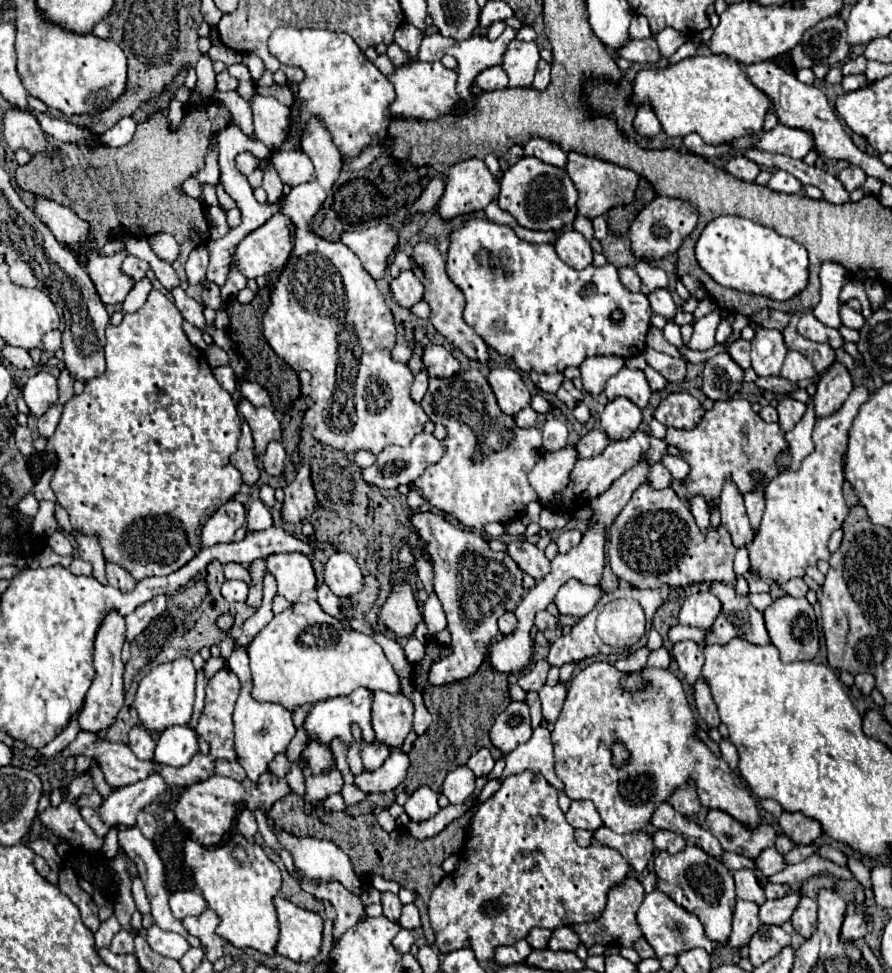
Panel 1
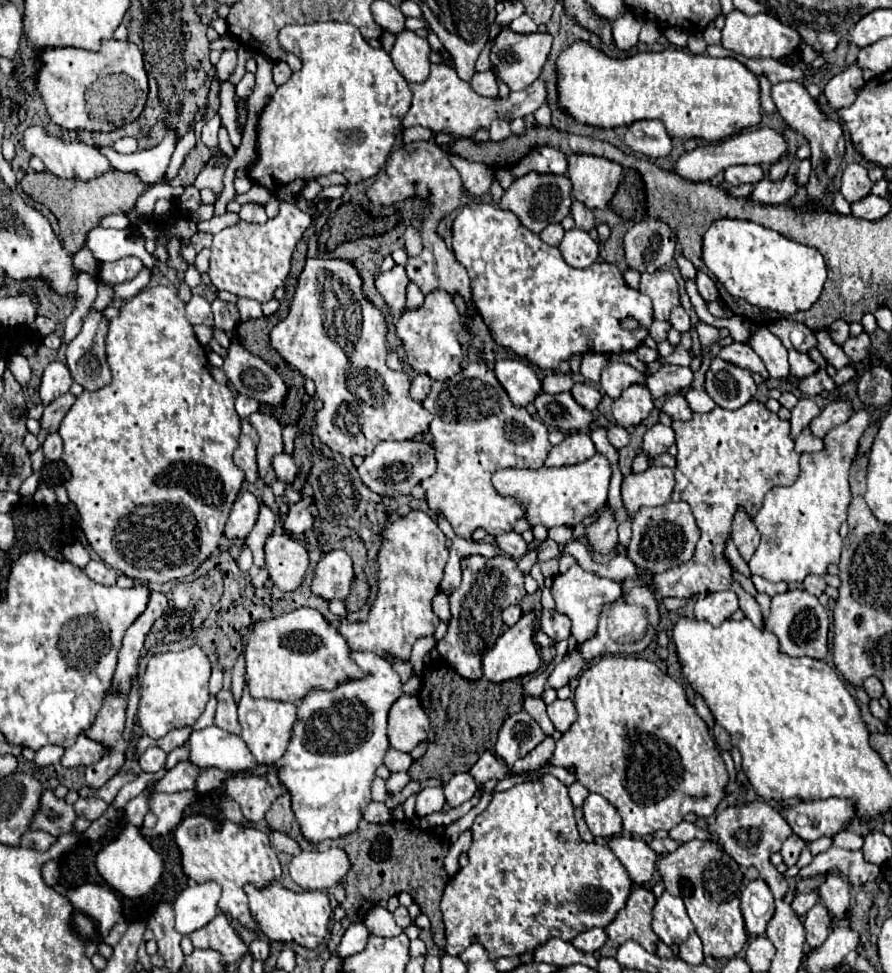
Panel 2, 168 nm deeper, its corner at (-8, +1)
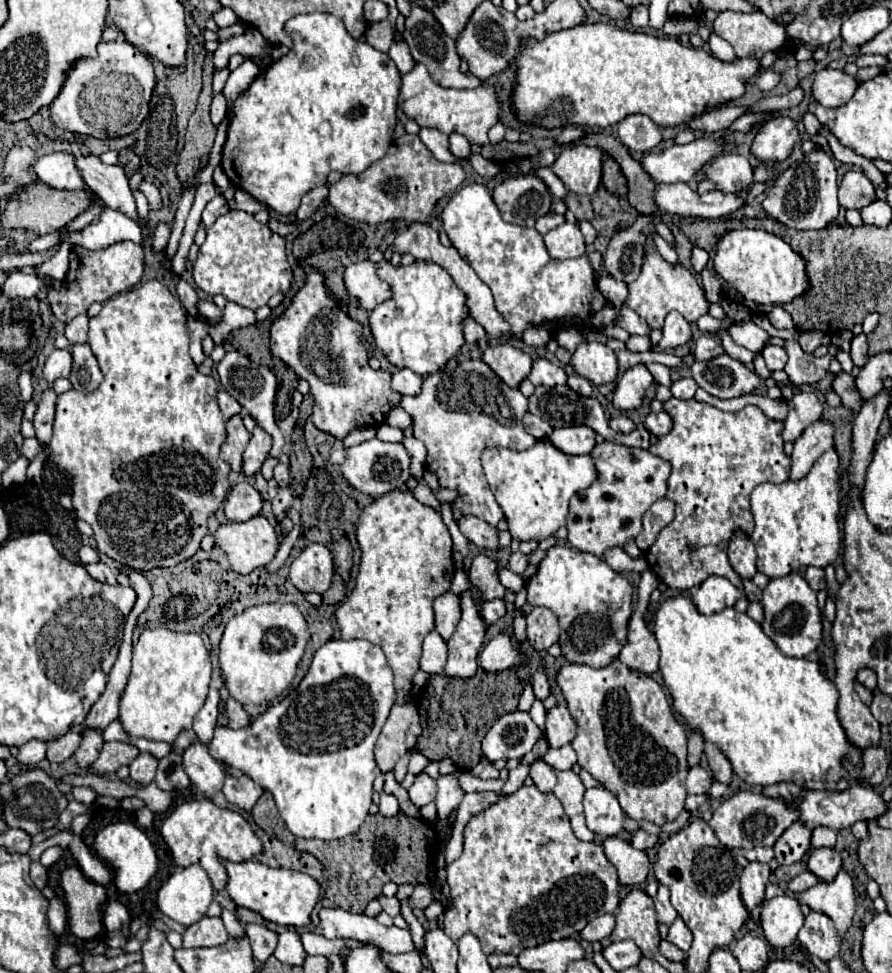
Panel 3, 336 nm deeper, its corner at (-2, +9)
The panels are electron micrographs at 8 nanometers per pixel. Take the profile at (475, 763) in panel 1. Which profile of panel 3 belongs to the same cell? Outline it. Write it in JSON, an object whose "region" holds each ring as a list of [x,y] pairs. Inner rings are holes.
{"region":[[[480,757],[480,761],[478,761],[478,765],[474,765],[472,769],[470,769],[470,773],[474,775],[474,777],[480,777],[480,779],[496,779],[498,775],[500,775],[500,771],[494,767],[494,763],[488,759],[488,757]]]}

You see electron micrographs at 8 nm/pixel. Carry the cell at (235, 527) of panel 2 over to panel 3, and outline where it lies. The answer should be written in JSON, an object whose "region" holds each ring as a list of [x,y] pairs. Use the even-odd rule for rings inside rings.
{"region":[[[246,481],[238,483],[224,501],[224,513],[228,521],[242,523],[246,519],[252,519],[262,509],[262,497],[260,493]]]}

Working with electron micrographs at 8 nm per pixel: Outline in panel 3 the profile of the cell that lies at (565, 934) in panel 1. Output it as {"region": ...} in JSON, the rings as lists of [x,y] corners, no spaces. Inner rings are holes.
{"region":[[[600,915],[600,917],[592,919],[592,921],[580,931],[580,937],[582,937],[584,941],[594,943],[594,941],[600,941],[600,939],[608,937],[608,935],[612,933],[612,929],[614,929],[614,915]]]}

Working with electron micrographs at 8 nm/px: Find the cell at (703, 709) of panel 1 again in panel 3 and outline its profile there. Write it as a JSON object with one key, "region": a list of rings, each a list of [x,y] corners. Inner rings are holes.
{"region":[[[708,741],[704,745],[704,753],[708,757],[708,763],[710,763],[710,769],[714,773],[714,779],[722,781],[722,783],[730,783],[730,779],[732,779],[732,765],[730,765],[728,757],[718,749],[718,745]]]}

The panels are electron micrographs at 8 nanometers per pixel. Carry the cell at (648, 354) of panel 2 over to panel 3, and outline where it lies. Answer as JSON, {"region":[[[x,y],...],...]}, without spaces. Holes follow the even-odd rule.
{"region":[[[670,311],[668,317],[666,317],[666,323],[662,327],[662,341],[658,346],[660,349],[665,350],[668,347],[678,347],[678,345],[684,345],[692,333],[690,333],[690,325],[688,321],[678,313],[678,311]]]}

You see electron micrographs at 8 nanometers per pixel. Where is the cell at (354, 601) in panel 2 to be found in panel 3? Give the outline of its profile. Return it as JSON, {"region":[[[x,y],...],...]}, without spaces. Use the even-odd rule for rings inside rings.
{"region":[[[336,573],[330,591],[326,591],[326,593],[322,595],[322,599],[324,599],[324,603],[332,603],[332,605],[336,605],[336,603],[340,603],[344,597],[346,597],[346,585],[344,585],[342,577]]]}

